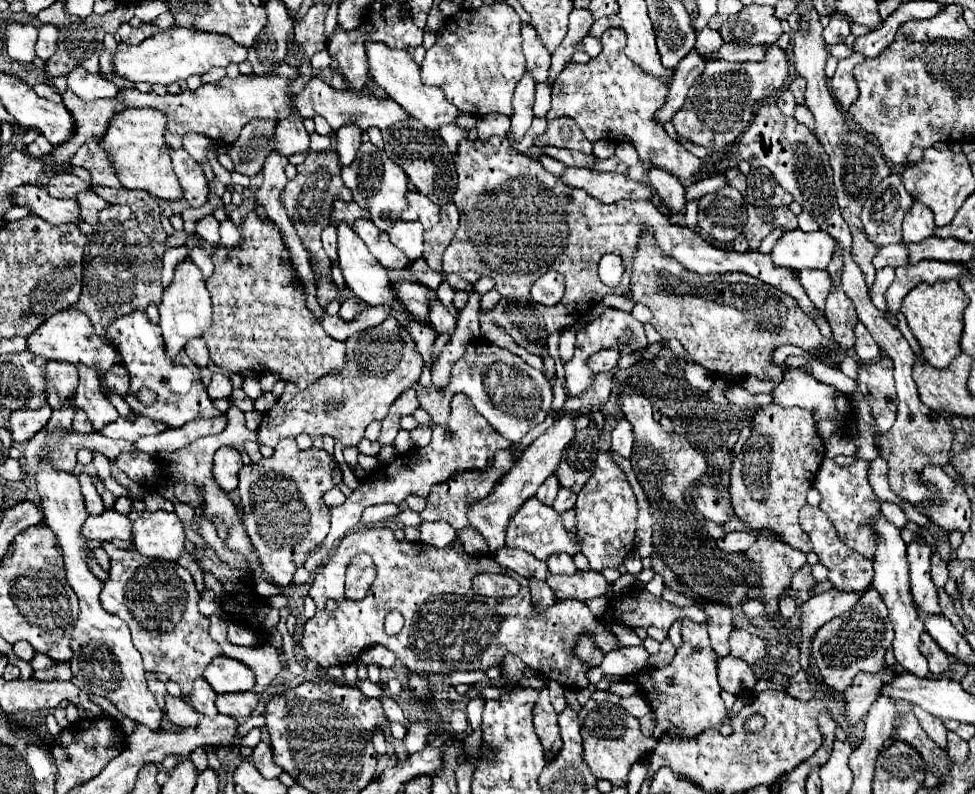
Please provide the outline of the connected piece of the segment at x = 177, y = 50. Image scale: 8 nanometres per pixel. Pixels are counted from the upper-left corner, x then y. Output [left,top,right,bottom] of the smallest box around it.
[113,27,247,85]

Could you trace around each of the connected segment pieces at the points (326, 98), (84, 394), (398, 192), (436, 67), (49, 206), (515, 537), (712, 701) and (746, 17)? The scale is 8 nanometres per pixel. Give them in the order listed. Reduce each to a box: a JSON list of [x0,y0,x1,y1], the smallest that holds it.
[[293,77,409,131],[75,365,119,431],[341,143,407,231],[421,3,527,117],[15,185,79,225],[505,497,579,561],[605,619,727,739],[719,5,783,45]]

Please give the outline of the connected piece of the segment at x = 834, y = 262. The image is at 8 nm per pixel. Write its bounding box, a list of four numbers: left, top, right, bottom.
[825,253,857,351]

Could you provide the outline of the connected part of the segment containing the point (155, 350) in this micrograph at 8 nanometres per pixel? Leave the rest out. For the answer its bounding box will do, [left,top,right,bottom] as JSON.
[107,311,219,427]

